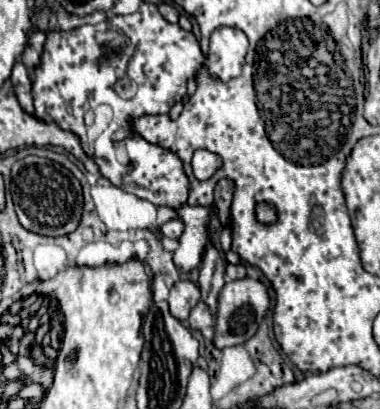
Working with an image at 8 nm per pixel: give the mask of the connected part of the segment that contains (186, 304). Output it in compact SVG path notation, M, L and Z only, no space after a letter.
M180 279L174 283L174 287L170 289L170 297L168 297L168 305L170 305L170 313L178 319L178 321L186 321L190 309L200 301L200 289L198 285L194 285L192 281Z

